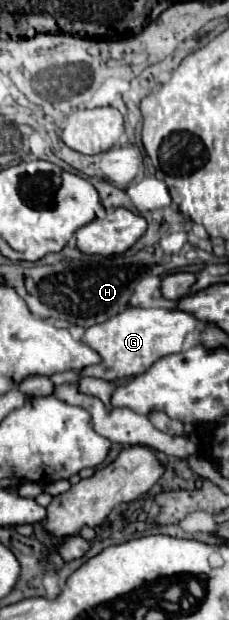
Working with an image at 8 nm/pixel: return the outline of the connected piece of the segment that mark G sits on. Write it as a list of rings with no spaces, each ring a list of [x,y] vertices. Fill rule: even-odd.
[[[127,307],[114,317],[110,317],[108,321],[86,329],[82,341],[100,353],[102,363],[90,365],[88,369],[82,369],[80,373],[84,377],[96,377],[104,381],[136,377],[148,371],[158,359],[172,353],[180,353],[184,337],[192,333],[196,325],[198,325],[198,319],[192,313],[182,311],[178,307],[170,307],[170,309]]]

